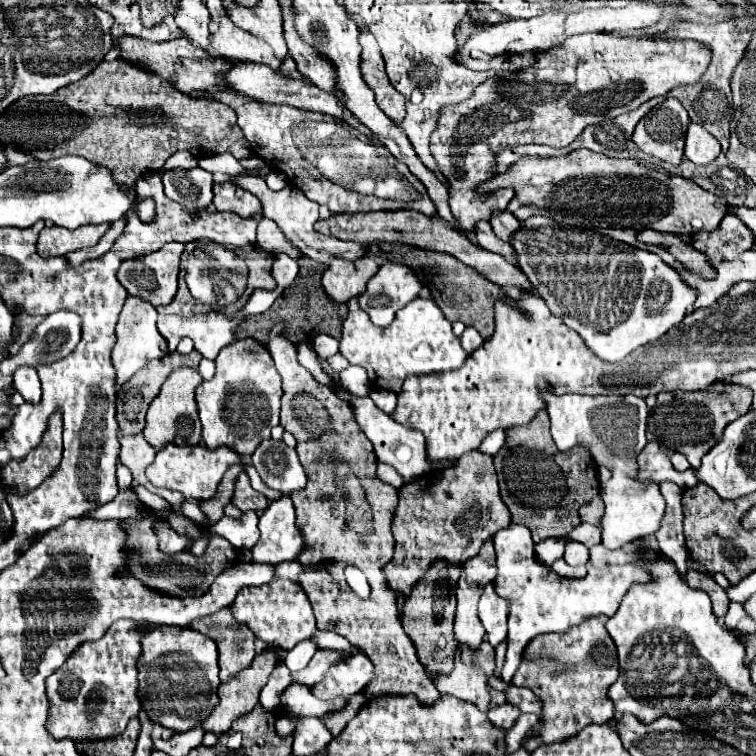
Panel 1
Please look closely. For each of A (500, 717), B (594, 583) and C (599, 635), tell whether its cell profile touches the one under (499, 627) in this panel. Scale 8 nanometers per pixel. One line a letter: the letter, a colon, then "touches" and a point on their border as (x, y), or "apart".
A: apart
B: touches (507, 607)
C: apart

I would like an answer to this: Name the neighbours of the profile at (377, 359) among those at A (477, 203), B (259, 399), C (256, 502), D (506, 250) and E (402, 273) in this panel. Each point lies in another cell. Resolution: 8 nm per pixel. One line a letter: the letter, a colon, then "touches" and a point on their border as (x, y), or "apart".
A: apart
B: apart
C: apart
D: apart
E: touches (394, 316)

